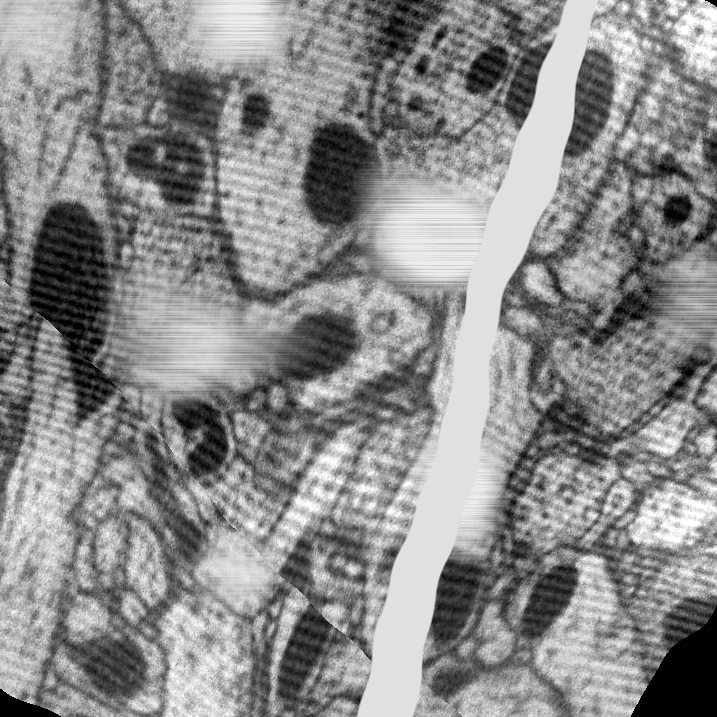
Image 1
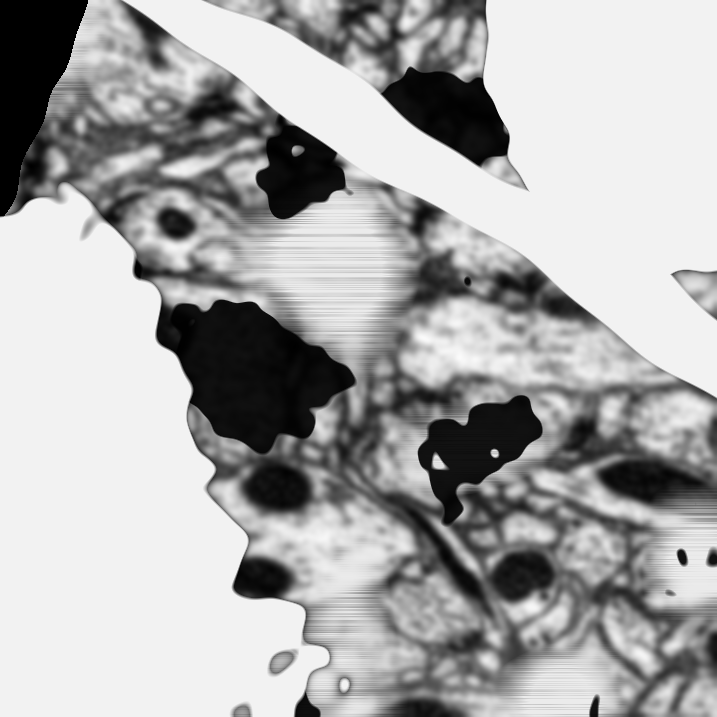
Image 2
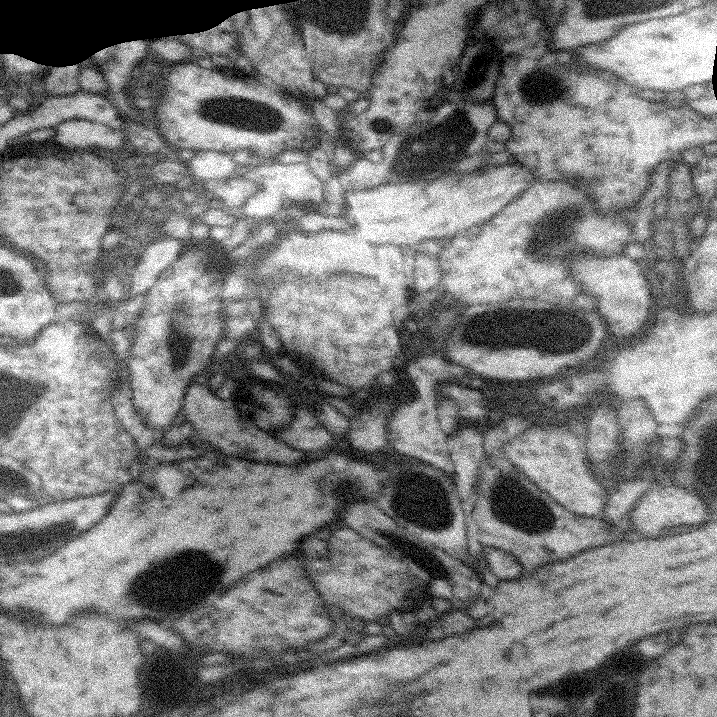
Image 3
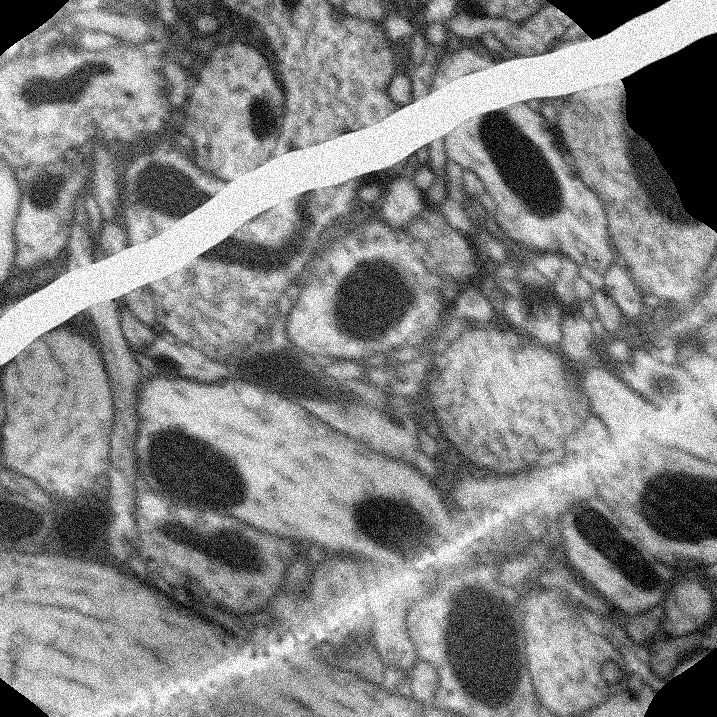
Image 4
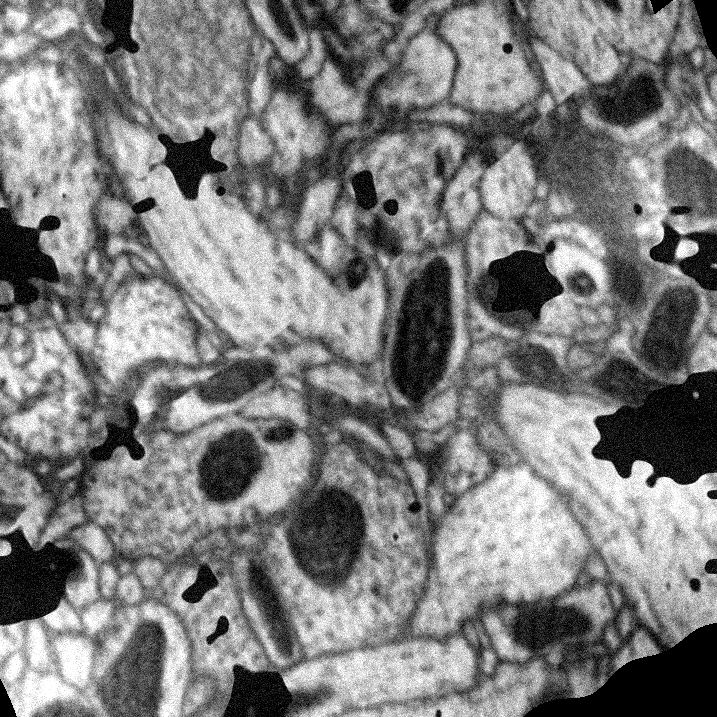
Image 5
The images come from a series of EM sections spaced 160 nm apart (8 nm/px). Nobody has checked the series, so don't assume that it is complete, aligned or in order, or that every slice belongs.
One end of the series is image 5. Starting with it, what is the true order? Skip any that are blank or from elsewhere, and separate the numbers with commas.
5, 4, 3, 2, 1

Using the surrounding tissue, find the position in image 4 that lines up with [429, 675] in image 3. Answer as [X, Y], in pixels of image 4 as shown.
[303, 688]

